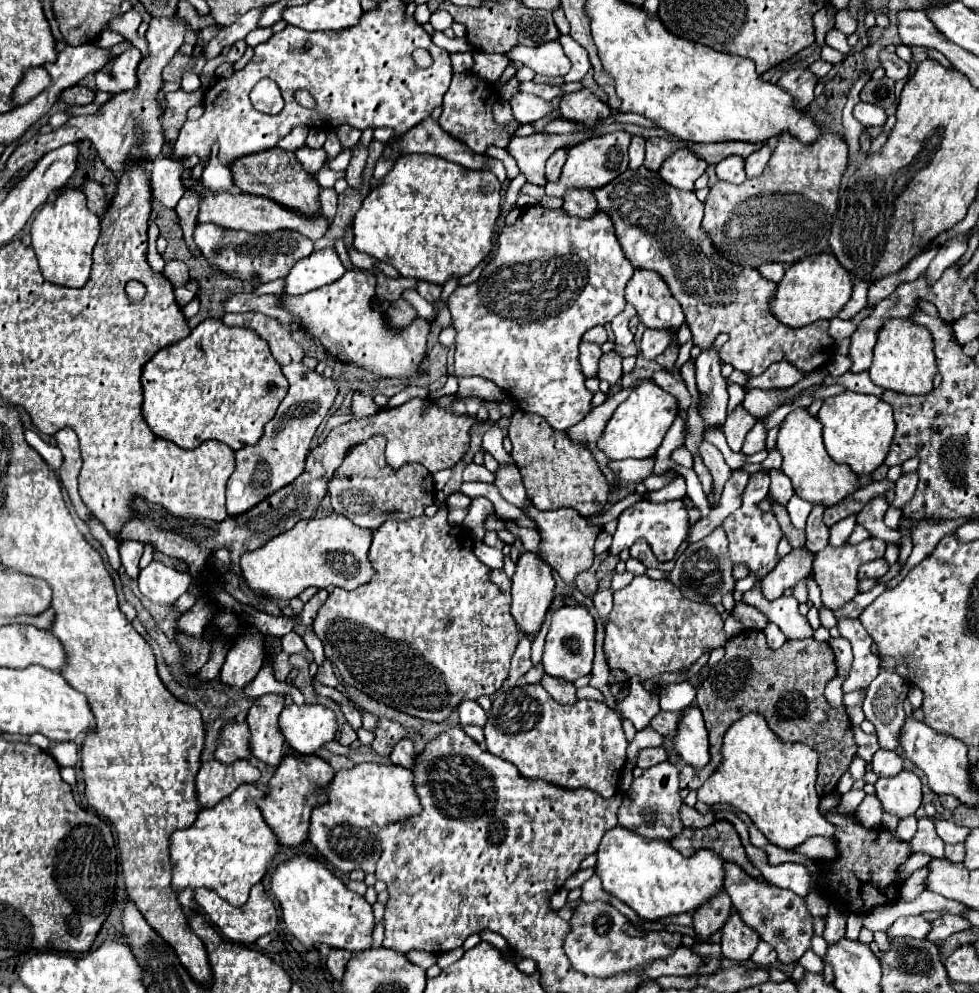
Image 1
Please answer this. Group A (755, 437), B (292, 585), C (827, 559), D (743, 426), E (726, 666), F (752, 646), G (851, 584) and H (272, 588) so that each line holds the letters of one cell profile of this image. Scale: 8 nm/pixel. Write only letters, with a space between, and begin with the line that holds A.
A
B H
C G
D
E F

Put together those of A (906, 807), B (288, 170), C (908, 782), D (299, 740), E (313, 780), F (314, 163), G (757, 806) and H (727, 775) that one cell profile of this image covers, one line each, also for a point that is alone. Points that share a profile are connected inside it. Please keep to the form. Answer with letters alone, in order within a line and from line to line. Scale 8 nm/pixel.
A C
B
D
E
F
G H

